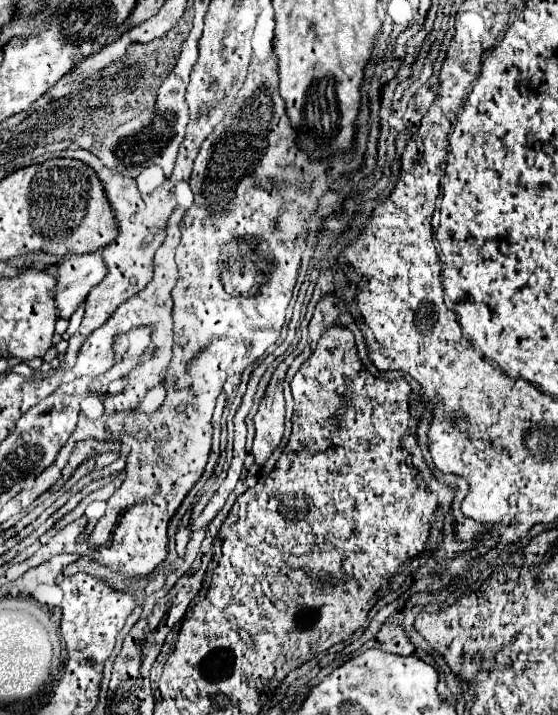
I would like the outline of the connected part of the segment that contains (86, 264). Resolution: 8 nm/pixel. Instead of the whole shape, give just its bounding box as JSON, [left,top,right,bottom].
[55,251,107,319]

